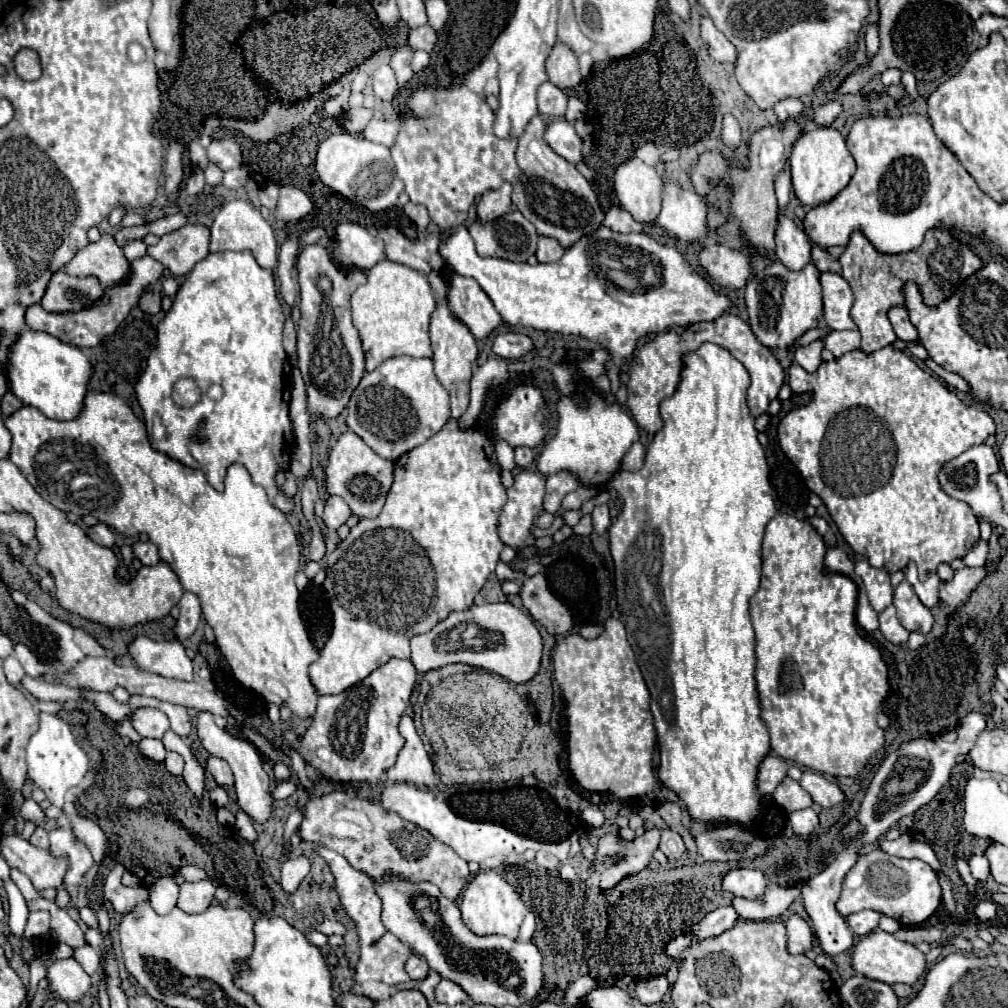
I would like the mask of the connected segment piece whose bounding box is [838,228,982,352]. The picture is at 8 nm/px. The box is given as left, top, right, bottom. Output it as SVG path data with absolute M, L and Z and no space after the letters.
M944 228L928 230L920 248L902 254L878 252L868 242L868 238L856 230L852 232L850 242L838 260L842 264L842 276L848 280L854 294L850 314L860 330L860 348L864 352L876 352L894 342L896 334L886 318L886 312L894 304L904 304L900 290L906 280L914 280L920 286L924 302L936 306L940 300L946 300L962 284L962 280L966 280L982 266L982 260L972 252L972 248L968 244L962 244Z

